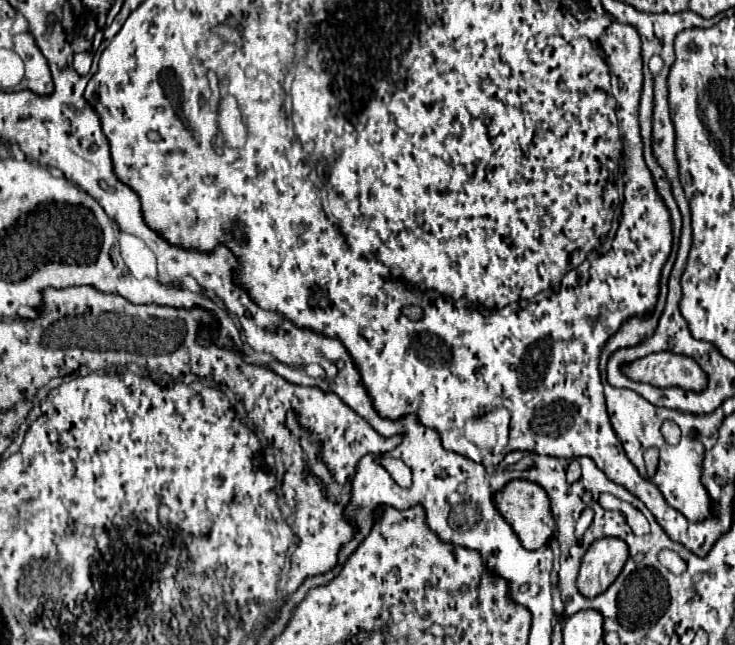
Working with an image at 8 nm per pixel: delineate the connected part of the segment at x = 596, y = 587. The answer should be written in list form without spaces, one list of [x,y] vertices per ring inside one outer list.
[[[619,538],[595,540],[581,560],[581,570],[577,578],[579,592],[587,598],[595,598],[605,592],[629,558],[627,544]]]

